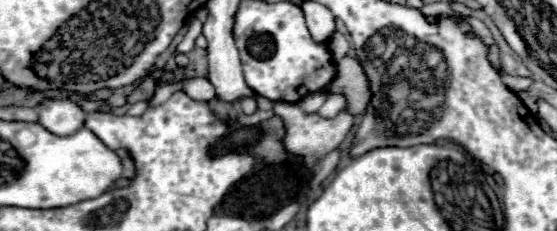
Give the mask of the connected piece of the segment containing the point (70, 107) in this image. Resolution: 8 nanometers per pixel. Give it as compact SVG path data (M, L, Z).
M70 98L46 100L38 106L38 114L40 114L38 122L56 136L74 134L84 126L86 120L86 112L82 110L82 106L78 102L72 102Z

